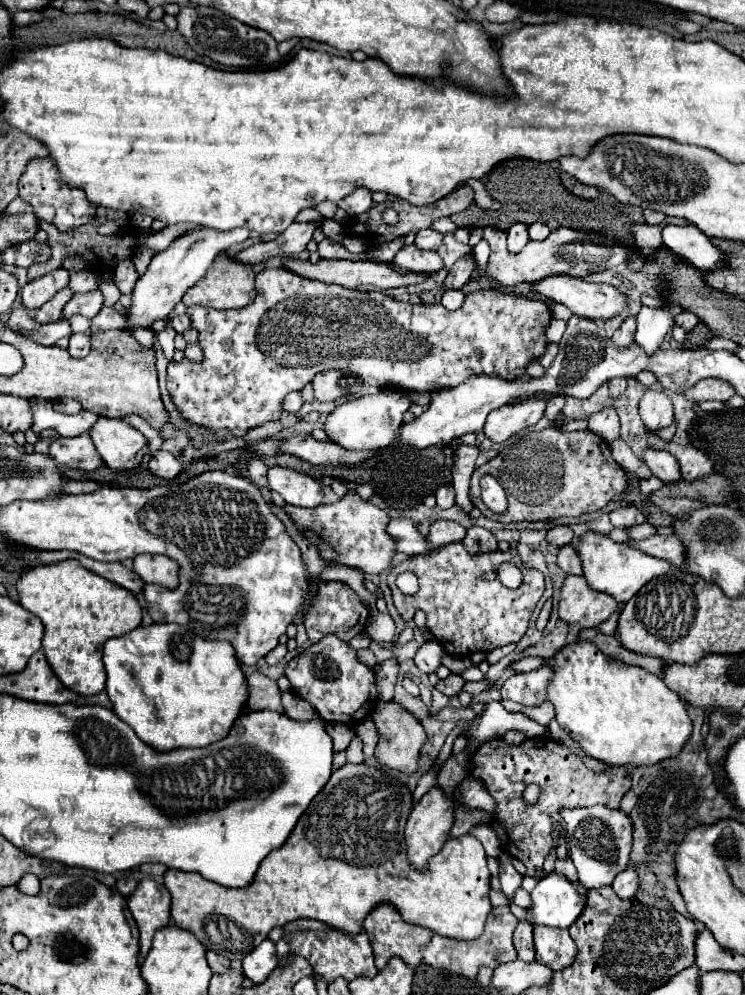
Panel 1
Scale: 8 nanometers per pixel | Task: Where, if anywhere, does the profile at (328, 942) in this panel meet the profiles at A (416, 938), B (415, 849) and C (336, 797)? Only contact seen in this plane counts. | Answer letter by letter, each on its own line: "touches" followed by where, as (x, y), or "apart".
A: touches (372, 948)
B: apart
C: touches (347, 932)

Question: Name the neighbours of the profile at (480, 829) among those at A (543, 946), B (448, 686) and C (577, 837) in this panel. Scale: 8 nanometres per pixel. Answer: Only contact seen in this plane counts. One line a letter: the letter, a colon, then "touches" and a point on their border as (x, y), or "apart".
A: apart
B: apart
C: apart

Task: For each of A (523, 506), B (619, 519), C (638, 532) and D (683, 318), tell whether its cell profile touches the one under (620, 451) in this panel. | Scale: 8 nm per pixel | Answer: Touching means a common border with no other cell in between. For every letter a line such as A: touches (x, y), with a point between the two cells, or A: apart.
A: touches (615, 460)
B: apart
C: apart
D: apart

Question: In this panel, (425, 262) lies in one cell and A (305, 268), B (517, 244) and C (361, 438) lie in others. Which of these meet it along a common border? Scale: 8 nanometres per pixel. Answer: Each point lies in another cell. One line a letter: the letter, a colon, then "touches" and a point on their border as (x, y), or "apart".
A: touches (418, 273)
B: apart
C: apart

